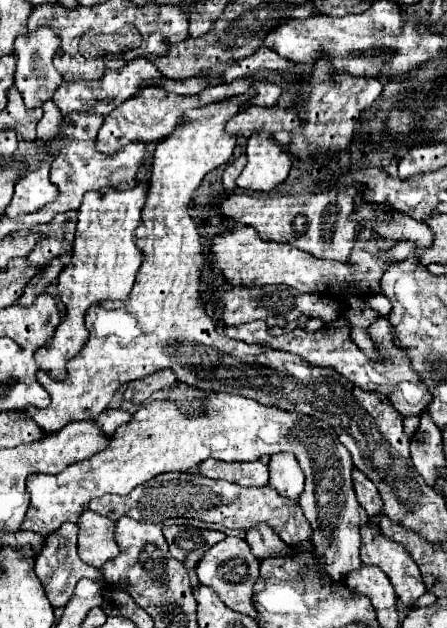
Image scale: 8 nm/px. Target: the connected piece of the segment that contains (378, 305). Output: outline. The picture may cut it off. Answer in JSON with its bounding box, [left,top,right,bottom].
[368,293,390,317]

